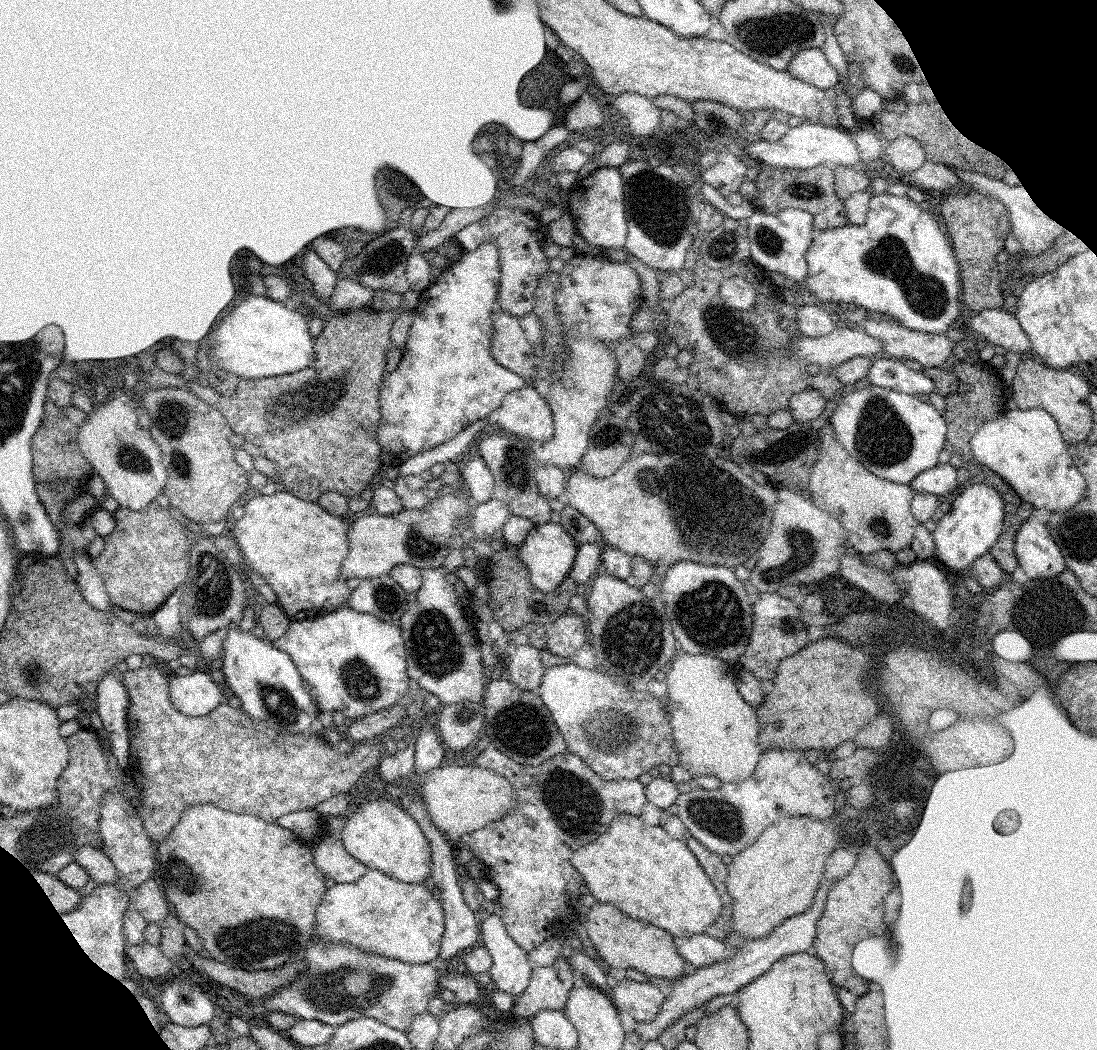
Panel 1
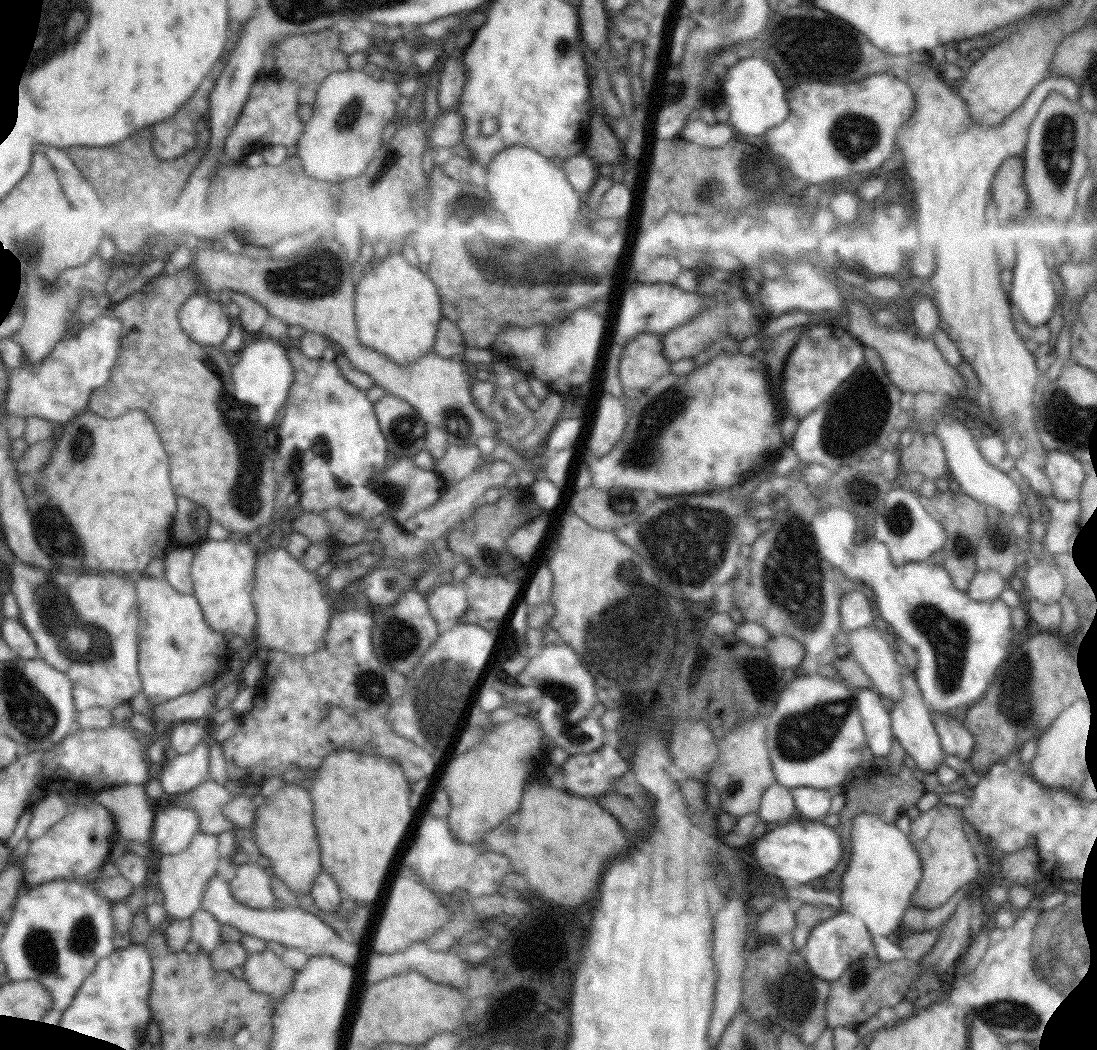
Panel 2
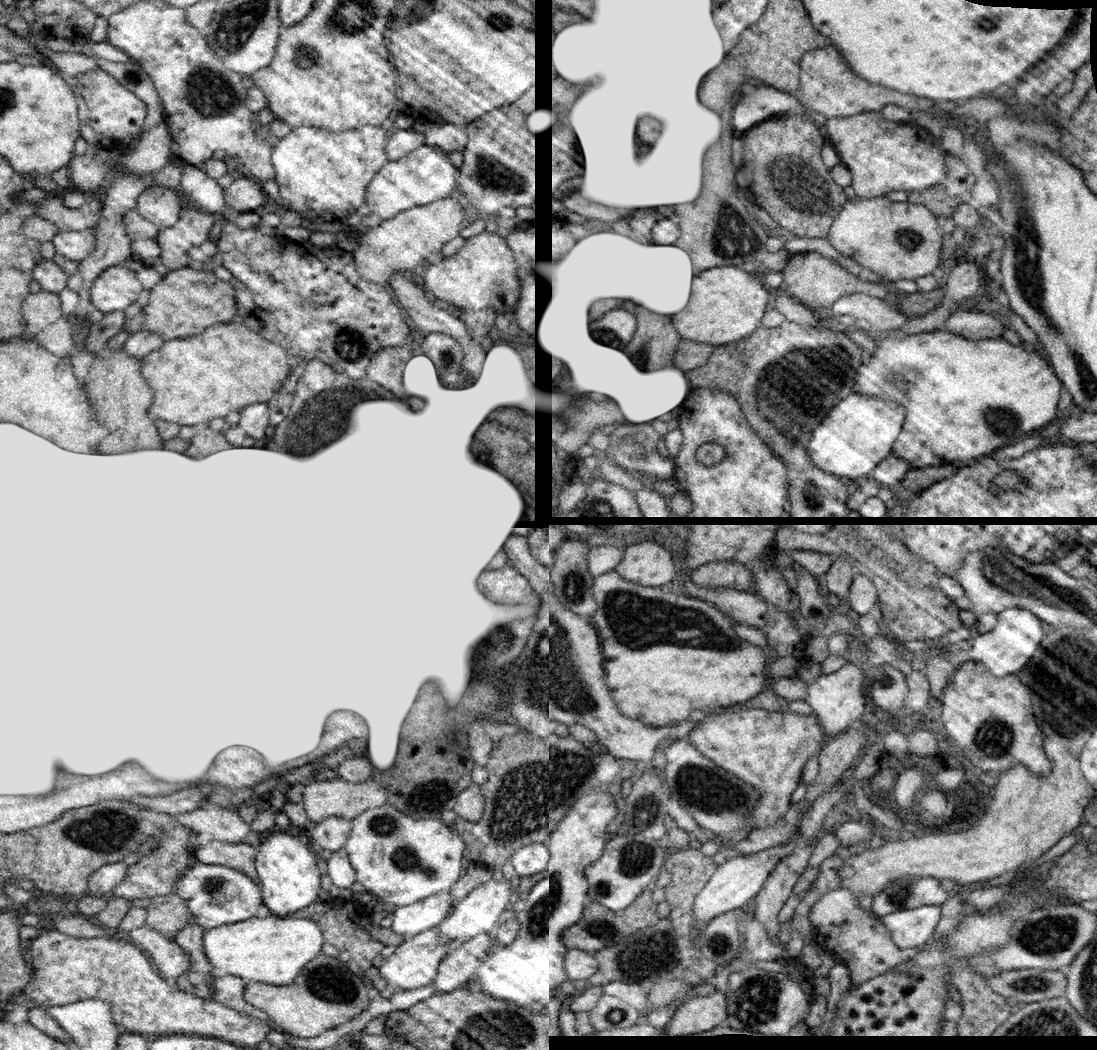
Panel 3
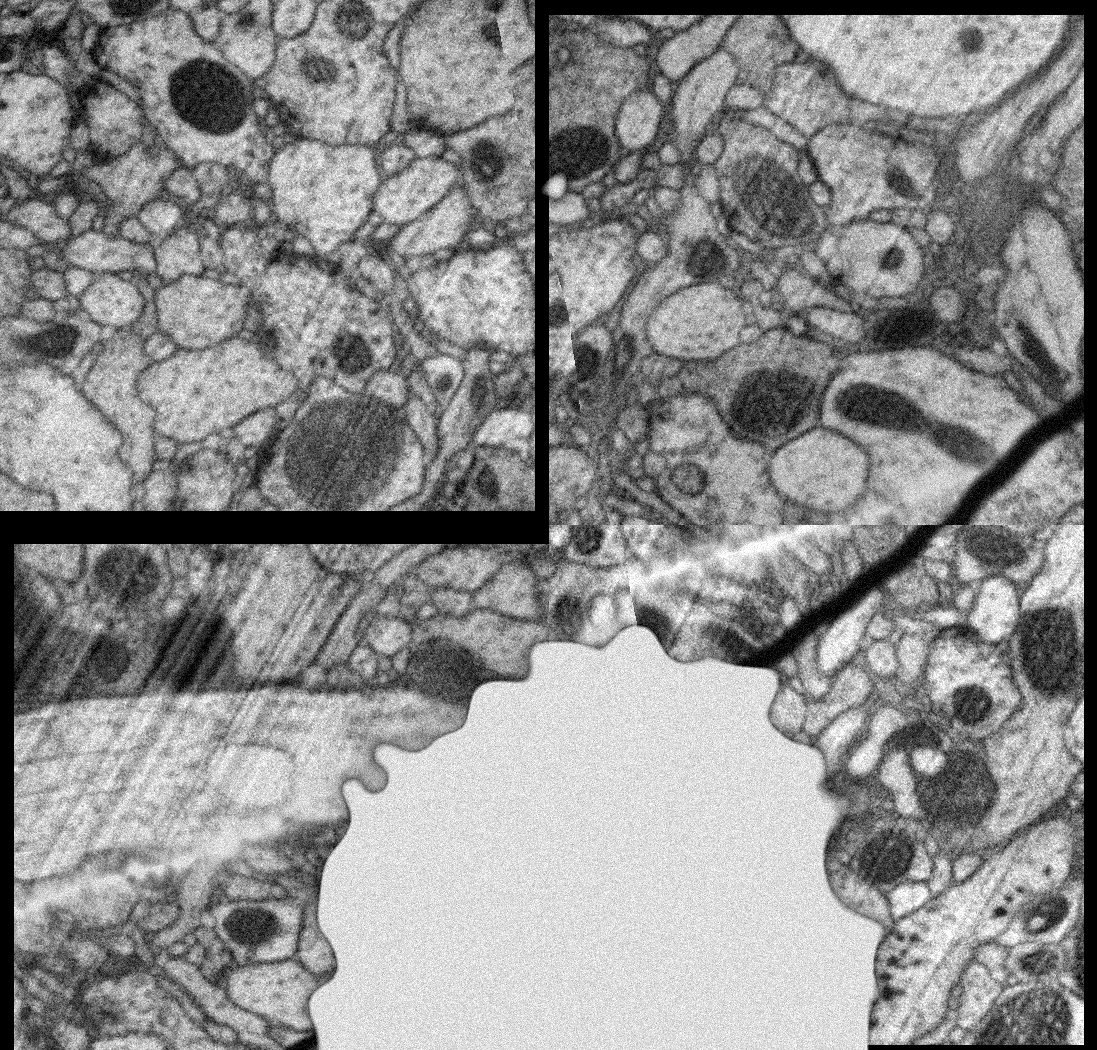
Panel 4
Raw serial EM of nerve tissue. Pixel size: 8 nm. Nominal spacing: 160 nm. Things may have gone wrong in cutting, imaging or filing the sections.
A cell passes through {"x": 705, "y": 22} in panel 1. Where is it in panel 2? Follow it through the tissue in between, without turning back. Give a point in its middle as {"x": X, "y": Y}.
{"x": 1032, "y": 295}

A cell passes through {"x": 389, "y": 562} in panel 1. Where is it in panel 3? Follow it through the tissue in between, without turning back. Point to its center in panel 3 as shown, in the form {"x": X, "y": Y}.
{"x": 715, "y": 231}

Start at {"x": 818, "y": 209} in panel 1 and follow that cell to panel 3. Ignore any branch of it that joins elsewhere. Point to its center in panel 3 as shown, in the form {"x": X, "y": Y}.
{"x": 598, "y": 928}

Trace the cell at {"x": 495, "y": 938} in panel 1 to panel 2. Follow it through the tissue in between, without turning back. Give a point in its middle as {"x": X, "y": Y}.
{"x": 182, "y": 774}

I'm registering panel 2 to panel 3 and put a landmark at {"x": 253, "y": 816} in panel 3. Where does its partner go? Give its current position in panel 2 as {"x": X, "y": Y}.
{"x": 771, "y": 891}

